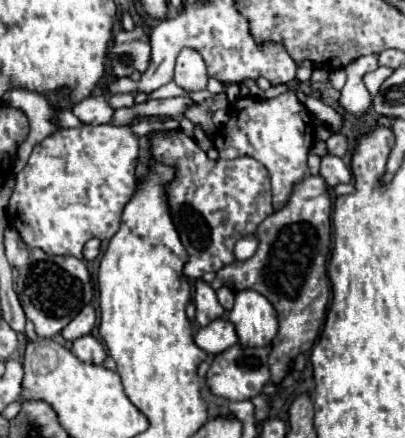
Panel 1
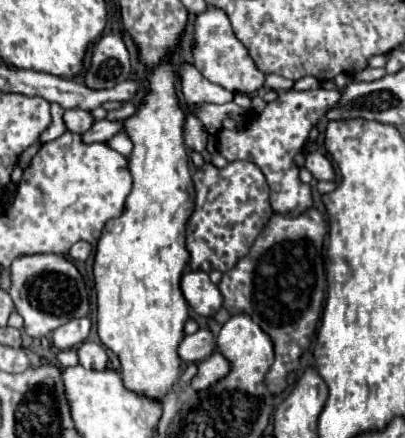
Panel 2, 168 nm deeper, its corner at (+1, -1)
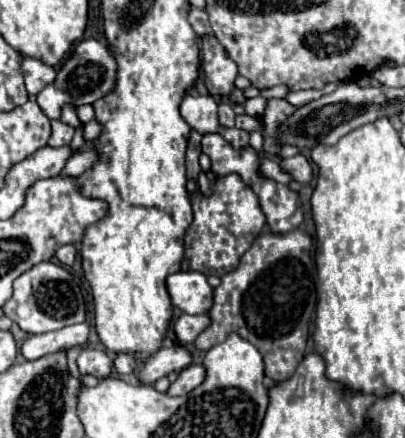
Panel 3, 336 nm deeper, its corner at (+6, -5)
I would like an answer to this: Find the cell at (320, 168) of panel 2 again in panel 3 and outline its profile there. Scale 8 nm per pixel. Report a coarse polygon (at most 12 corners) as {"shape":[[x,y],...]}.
{"shape":[[301,153],[281,159],[281,169],[299,183],[313,179],[311,165]]}

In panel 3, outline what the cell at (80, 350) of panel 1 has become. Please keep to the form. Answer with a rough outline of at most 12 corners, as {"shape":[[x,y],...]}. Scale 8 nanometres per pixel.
{"shape":[[97,349],[81,351],[77,365],[83,375],[105,379],[113,361]]}

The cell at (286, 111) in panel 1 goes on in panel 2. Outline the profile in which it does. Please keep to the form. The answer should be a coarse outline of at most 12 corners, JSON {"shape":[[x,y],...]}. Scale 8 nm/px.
{"shape":[[282,91],[240,129],[218,133],[226,161],[256,163],[276,213],[304,213],[294,157],[338,91]]}

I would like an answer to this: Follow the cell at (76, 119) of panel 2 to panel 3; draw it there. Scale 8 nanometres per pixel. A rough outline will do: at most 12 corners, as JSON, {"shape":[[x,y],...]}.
{"shape":[[51,121],[51,147],[65,147],[71,143],[75,129]]}

